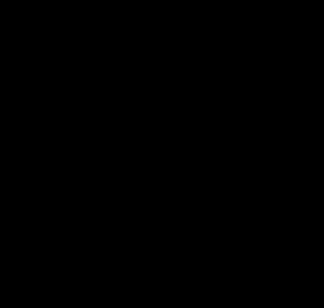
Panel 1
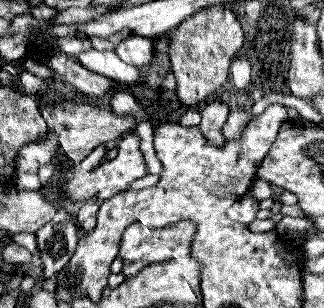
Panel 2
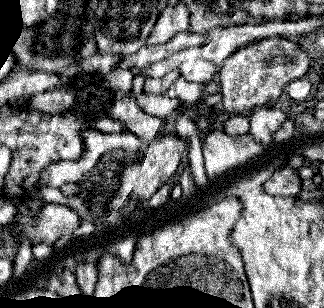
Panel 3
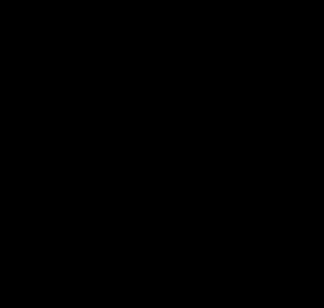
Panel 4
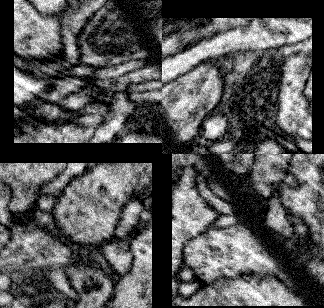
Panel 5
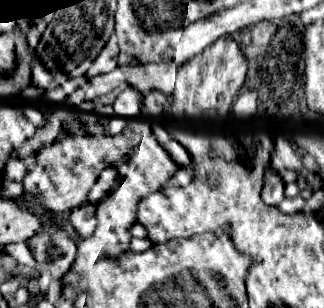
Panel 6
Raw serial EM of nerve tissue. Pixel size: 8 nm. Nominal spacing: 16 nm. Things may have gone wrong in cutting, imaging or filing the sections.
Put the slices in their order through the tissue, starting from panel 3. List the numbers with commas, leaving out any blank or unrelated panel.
3, 2, 6, 5

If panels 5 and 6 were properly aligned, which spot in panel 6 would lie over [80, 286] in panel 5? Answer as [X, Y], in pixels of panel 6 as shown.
[44, 256]

